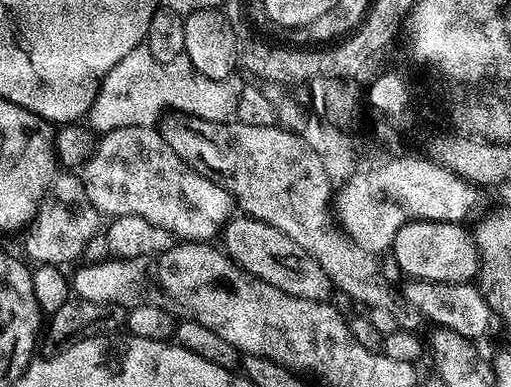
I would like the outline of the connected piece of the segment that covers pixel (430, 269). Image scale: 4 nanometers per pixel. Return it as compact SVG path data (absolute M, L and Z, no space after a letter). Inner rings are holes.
M408 223L392 242L390 255L412 281L471 284L480 270L480 252L467 226L459 223Z

